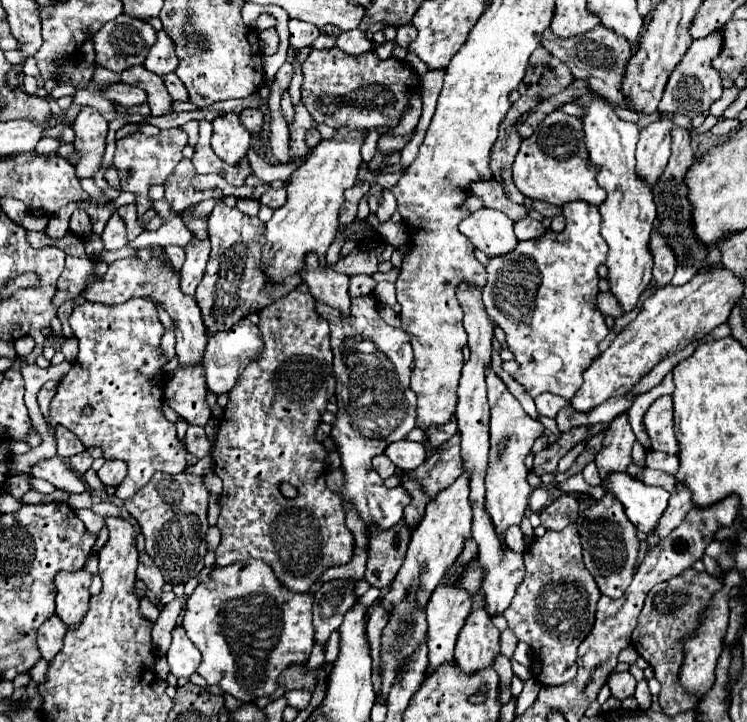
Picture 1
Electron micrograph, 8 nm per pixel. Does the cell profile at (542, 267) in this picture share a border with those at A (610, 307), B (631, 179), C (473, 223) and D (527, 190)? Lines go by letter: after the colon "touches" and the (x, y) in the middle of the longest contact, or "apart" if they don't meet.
A: touches (597, 305)
B: touches (601, 235)
C: touches (506, 254)
D: touches (581, 202)

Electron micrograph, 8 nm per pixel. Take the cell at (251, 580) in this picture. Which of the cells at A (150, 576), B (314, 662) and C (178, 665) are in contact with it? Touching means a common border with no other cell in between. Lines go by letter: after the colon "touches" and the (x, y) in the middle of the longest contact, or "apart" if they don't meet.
A: apart
B: touches (310, 652)
C: touches (193, 646)

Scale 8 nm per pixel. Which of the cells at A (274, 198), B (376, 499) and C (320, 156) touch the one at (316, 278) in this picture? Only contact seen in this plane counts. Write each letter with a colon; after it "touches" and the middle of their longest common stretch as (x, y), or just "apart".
A: apart
B: touches (336, 308)
C: touches (309, 253)

